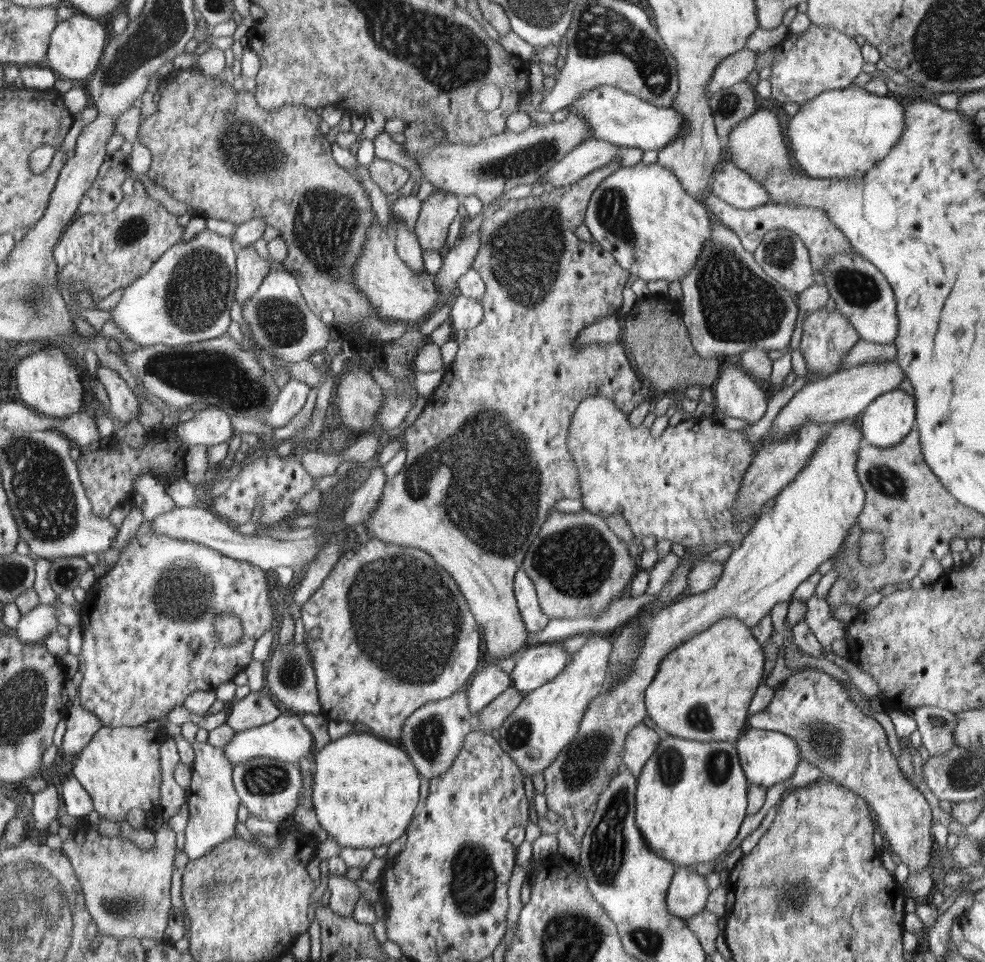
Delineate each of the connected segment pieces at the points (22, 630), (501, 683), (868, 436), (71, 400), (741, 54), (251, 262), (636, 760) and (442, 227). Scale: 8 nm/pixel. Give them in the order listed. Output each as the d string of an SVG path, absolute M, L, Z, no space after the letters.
M39 604L28 614L21 615L18 625L9 633L23 643L42 643L52 632L54 632L60 622L56 620L56 606L46 606Z
M497 660L494 662L486 661L484 667L468 685L468 708L473 718L480 715L482 708L488 706L492 700L498 698L500 692L511 686L511 677L497 666Z
M898 388L876 397L857 418L857 423L865 444L889 448L908 436L914 420L914 396Z
M44 342L44 348L36 346L37 350L24 357L16 368L17 399L30 409L40 414L55 418L68 418L72 414L82 412L84 408L84 386L80 382L78 370L64 355L64 350L54 346L54 343Z
M742 49L720 61L716 71L712 72L712 79L708 81L708 99L722 88L730 88L736 83L746 80L751 72L755 72L758 52Z
M247 246L240 248L236 265L239 266L239 287L236 288L236 301L238 309L255 295L263 280L272 268L267 268L266 260L260 258L256 248Z
M638 724L627 733L621 760L634 777L637 778L641 774L642 767L657 750L659 742L660 738L656 730L644 724Z
M442 189L422 201L414 231L422 250L439 251L444 247L448 228L459 215L461 204L461 198Z

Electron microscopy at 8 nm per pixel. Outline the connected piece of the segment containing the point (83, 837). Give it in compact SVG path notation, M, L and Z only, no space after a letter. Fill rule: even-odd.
M76 817L76 819L77 824L72 829L70 829L68 838L63 842L62 852L64 852L68 860L72 862L75 871L79 874L79 879L82 881L84 887L84 896L87 896L88 910L90 910L95 923L99 925L100 929L103 929L103 933L105 935L118 937L118 939L153 938L154 940L162 940L165 934L165 930L168 928L168 918L170 918L170 886L172 883L172 866L175 858L175 849L177 848L176 832L174 832L174 830L170 830L170 826L168 826L167 821L164 822L164 824L160 826L160 828L155 832L156 841L154 841L153 848L151 850L142 850L130 839L122 838L120 835L108 836L108 834L102 834L102 832L98 830L97 826L87 826L82 818Z

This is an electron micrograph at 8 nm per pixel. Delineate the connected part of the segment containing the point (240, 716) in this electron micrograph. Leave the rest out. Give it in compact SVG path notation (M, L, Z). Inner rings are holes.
M262 690L250 692L230 708L226 725L235 732L249 730L272 723L280 716L278 706Z

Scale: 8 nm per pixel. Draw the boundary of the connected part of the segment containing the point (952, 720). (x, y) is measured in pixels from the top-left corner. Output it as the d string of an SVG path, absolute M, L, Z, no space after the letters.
M918 707L910 710L917 723L917 730L922 735L922 745L930 757L944 756L956 745L956 714L940 707Z

